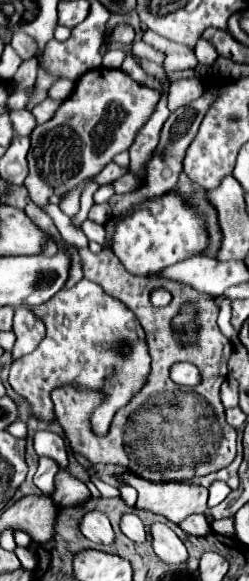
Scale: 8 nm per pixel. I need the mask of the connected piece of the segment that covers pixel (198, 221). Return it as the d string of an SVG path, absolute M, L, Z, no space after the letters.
M166 191L160 197L150 197L118 213L114 219L112 251L132 275L154 275L164 267L202 255L210 245L206 217L200 215L178 191Z

